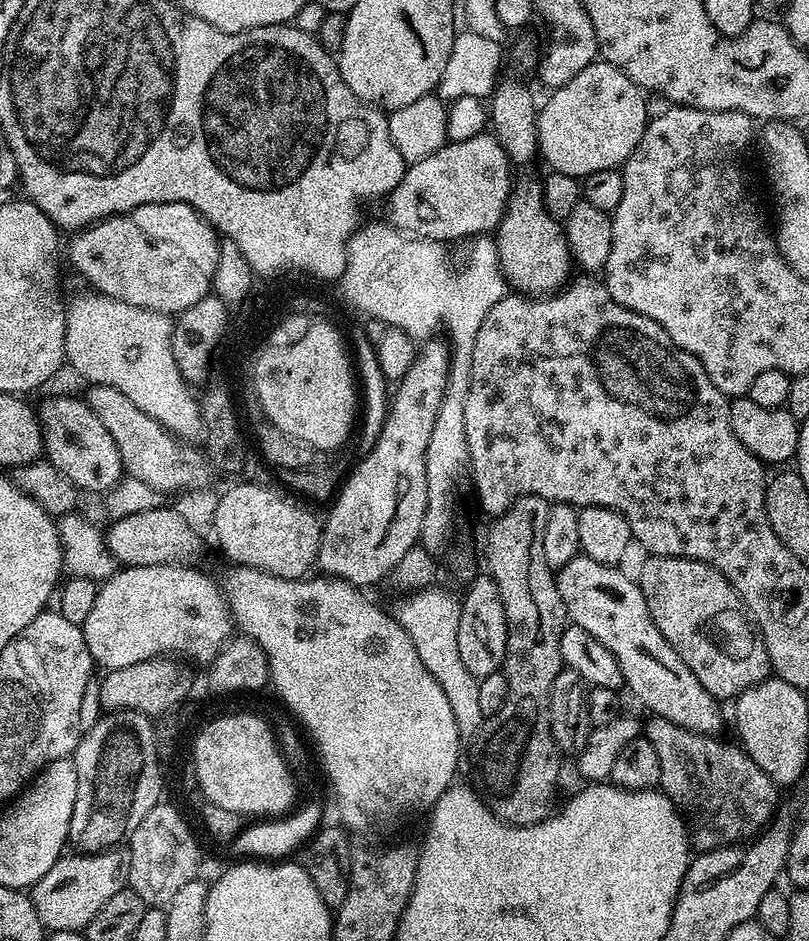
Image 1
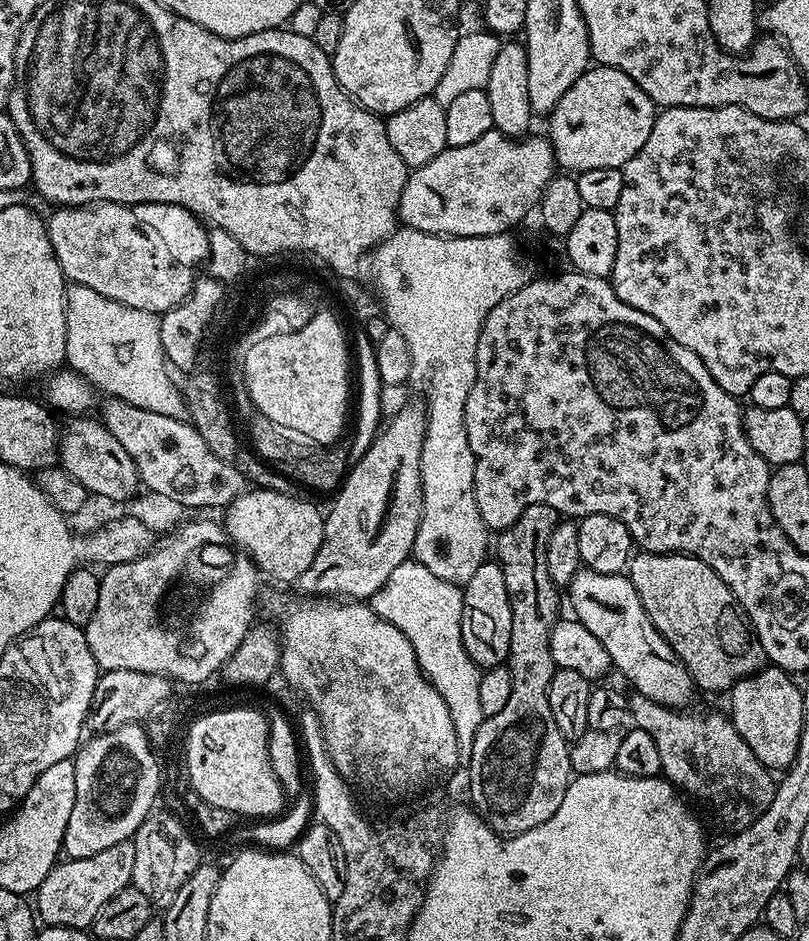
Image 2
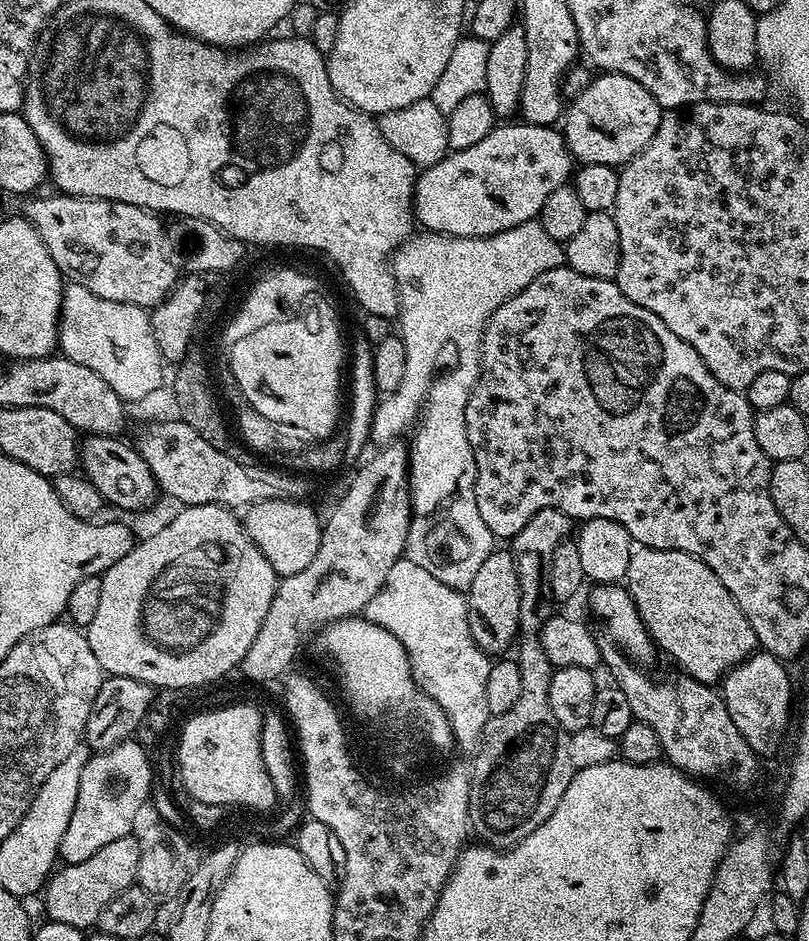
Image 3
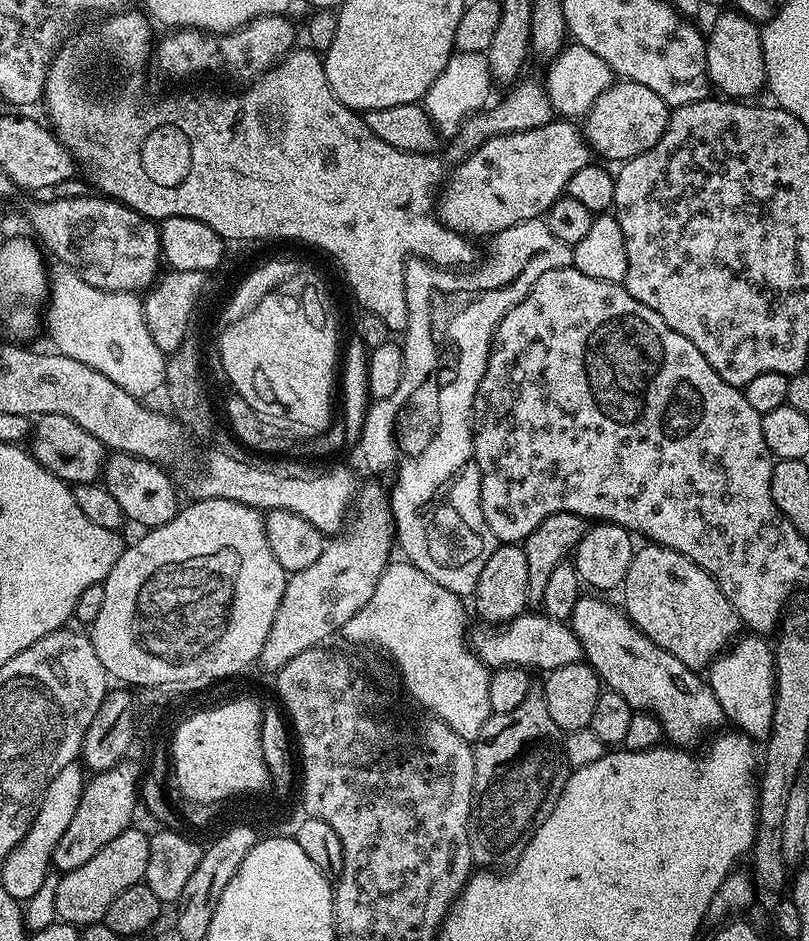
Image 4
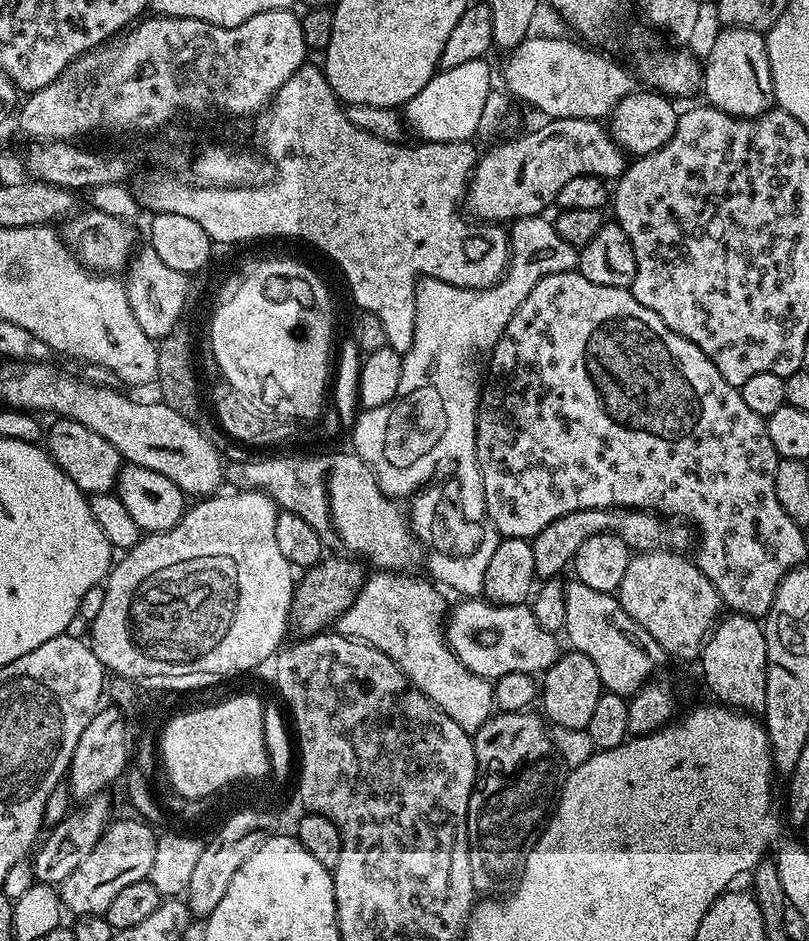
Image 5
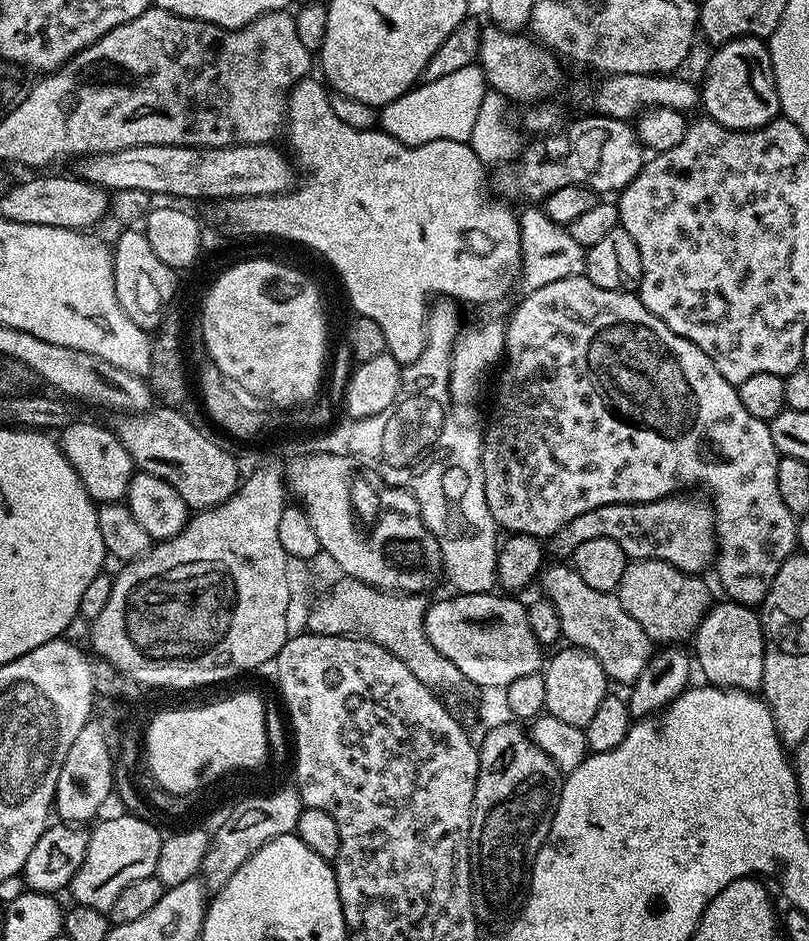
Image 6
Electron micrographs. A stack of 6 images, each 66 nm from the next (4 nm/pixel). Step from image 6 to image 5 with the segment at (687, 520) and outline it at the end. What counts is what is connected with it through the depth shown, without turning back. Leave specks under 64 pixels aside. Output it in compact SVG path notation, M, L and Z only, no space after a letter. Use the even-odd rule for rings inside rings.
M595 508L594 510L574 510L570 514L562 514L546 526L538 535L533 536L532 549L534 550L534 570L541 581L551 580L561 575L563 568L567 569L571 565L574 554L578 554L578 549L582 547L582 542L594 538L594 534L606 534L613 532L633 553L638 552L679 552L687 553L694 544L694 532L687 523L673 522L667 516L661 516L659 512L645 510L643 508Z

